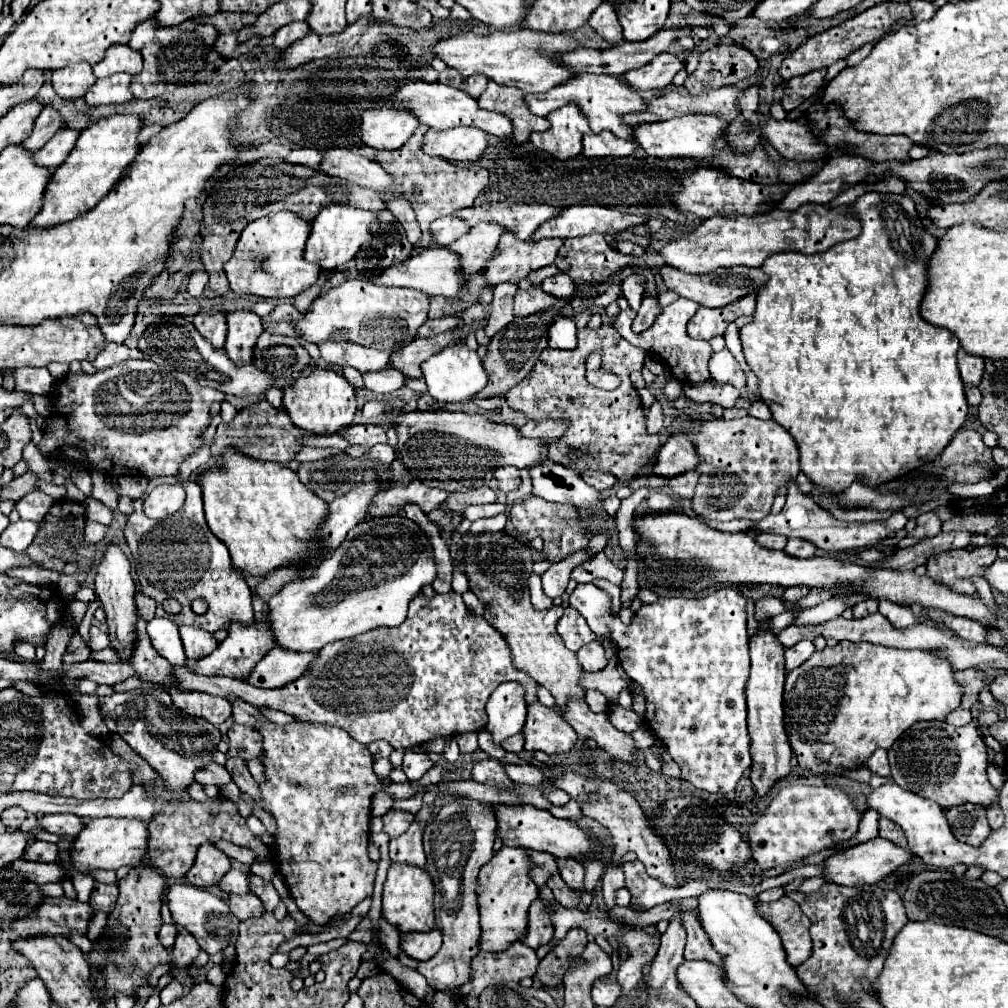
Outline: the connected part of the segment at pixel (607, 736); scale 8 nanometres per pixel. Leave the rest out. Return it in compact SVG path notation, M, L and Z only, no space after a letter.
M571 700L571 704L567 704L567 712L561 712L561 708L555 706L555 712L563 716L581 738L593 738L599 748L609 752L615 760L635 762L639 766L643 764L643 750L637 750L633 746L631 734L615 730L611 726L607 712L591 712L585 700Z

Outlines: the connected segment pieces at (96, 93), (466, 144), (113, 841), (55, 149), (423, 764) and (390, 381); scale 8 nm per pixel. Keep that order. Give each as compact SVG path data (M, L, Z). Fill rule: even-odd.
M123 72L107 76L107 78L99 78L85 94L85 102L89 106L129 102L129 100L133 100L129 84L131 84L131 76L123 74Z
M457 126L441 132L427 130L423 136L423 152L449 162L479 160L487 146L487 132L473 126Z
M95 818L89 820L75 838L69 854L71 854L71 866L87 874L91 870L119 870L121 866L131 866L139 868L143 864L145 856L145 846L147 846L147 824L143 820L127 820L127 818Z
M67 128L59 130L41 150L37 150L33 154L35 164L55 170L57 166L61 166L65 162L65 158L73 150L73 146L77 142L77 136L79 136L79 132L75 132L75 130L67 130Z
M405 750L405 756L403 756L403 766L401 770L405 772L405 776L409 780L421 780L435 764L431 762L429 756L425 754L415 754L411 750Z
M385 368L379 372L363 374L363 382L367 390L373 390L377 394L389 394L389 392L399 390L405 384L405 376L397 372L395 368Z

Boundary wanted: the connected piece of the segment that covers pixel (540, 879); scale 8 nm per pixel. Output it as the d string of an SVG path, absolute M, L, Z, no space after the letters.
M531 850L531 864L535 864L535 868L531 868L531 880L535 880L537 886L547 884L551 872L557 870L555 858L547 852L535 852Z

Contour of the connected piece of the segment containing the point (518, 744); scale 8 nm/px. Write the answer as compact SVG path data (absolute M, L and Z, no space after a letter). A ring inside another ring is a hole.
M515 734L515 736L507 738L507 740L503 740L503 744L501 744L501 746L503 746L507 752L519 754L519 752L523 750L523 744L525 744L525 738L523 738L523 734Z

